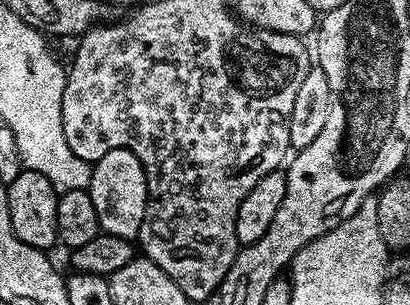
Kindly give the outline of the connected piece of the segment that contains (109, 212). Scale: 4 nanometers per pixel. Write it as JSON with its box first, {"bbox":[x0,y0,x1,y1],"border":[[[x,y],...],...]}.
{"bbox":[89,148,147,241],"border":[[[128,148],[109,150],[109,154],[94,161],[89,191],[93,207],[97,209],[100,233],[108,232],[117,238],[134,241],[139,235],[147,209],[147,175],[139,159]]]}

